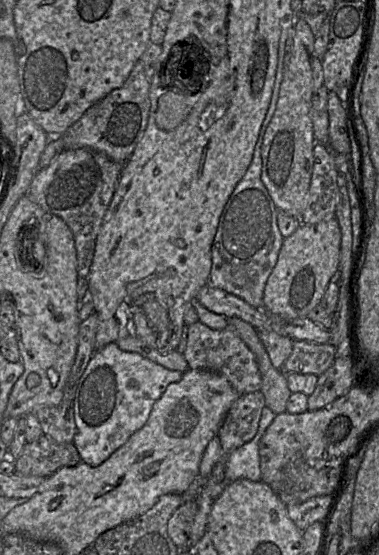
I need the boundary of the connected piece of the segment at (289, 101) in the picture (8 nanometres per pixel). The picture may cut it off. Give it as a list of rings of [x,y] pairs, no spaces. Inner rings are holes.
[[[297,18],[294,29],[295,36],[291,53],[285,53],[284,57],[283,80],[280,86],[276,109],[266,128],[261,145],[261,181],[278,210],[285,211],[294,217],[300,218],[306,206],[306,198],[314,164],[313,148],[317,143],[313,134],[313,124],[310,118],[311,98],[313,93],[312,52],[314,50],[316,36],[307,22],[302,18]]]

